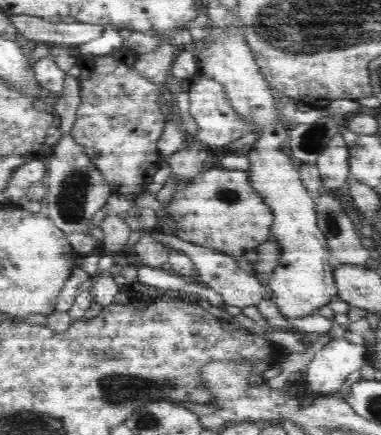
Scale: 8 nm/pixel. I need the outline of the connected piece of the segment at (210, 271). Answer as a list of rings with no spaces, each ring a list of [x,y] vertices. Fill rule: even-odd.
[[[144,231],[143,234],[148,234],[156,241],[162,241],[164,245],[170,246],[173,250],[182,251],[189,255],[194,262],[195,269],[198,271],[198,277],[200,281],[203,281],[203,285],[209,286],[214,291],[218,292],[223,297],[223,301],[228,305],[234,305],[234,307],[248,307],[248,305],[258,305],[262,299],[266,296],[266,286],[262,284],[262,278],[258,277],[254,273],[248,273],[236,262],[236,258],[211,250],[202,246],[196,246],[189,241],[184,241],[180,237],[172,234],[165,234],[162,231]]]

